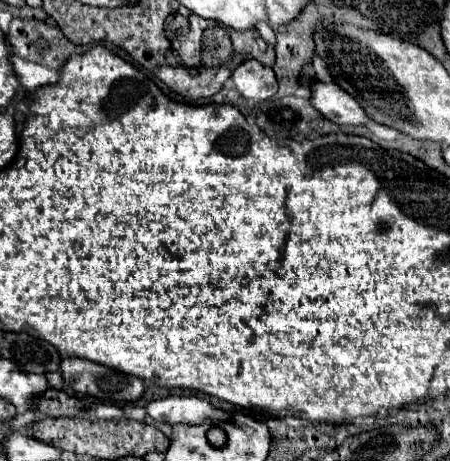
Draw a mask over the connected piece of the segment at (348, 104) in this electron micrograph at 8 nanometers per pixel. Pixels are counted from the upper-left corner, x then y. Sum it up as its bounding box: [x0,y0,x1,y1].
[311,84,371,126]

